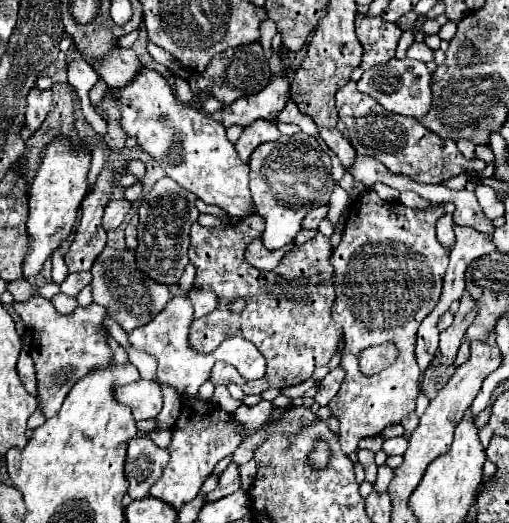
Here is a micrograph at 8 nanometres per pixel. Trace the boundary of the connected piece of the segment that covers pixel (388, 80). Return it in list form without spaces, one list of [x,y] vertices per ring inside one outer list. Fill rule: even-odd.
[[[392,58],[384,66],[376,66],[376,68],[366,70],[362,74],[362,78],[358,80],[358,90],[372,96],[386,110],[418,120],[422,116],[426,116],[426,112],[430,112],[430,104],[432,104],[430,82],[432,82],[432,72],[428,70],[428,66],[424,62],[412,60],[412,58],[410,58],[410,62]]]

